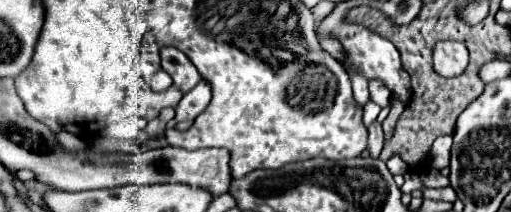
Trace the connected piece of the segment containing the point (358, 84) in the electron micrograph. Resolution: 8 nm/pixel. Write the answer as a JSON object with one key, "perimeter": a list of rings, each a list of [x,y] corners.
{"perimeter":[[[347,68],[347,72],[349,72],[349,78],[353,82],[353,98],[355,98],[355,102],[359,106],[365,106],[371,100],[369,90],[367,90],[367,80],[365,78],[359,78],[359,74],[355,74],[355,70],[349,70]]]}

